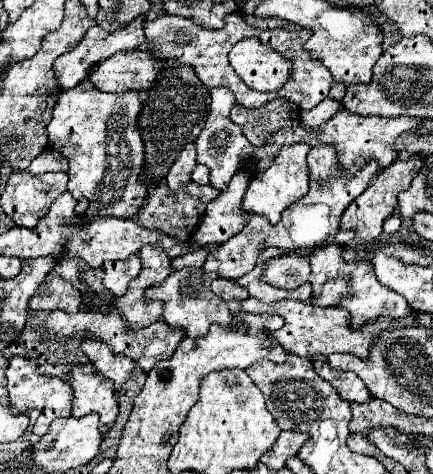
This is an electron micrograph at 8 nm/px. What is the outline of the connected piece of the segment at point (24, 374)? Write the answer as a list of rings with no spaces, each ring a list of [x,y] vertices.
[[[13,356],[9,360],[7,380],[9,380],[9,384],[7,384],[7,390],[9,390],[9,406],[11,406],[13,414],[23,414],[29,408],[37,408],[41,412],[41,416],[35,422],[35,434],[37,436],[43,436],[49,430],[49,424],[55,418],[67,418],[67,416],[71,416],[73,390],[69,388],[69,384],[65,384],[65,380],[61,380],[61,378],[41,376],[37,372],[37,366],[31,360]]]

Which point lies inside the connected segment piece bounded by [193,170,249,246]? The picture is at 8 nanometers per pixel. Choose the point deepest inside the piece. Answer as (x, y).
(223, 218)

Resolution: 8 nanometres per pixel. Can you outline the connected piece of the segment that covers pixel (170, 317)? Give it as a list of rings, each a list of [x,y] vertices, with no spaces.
[[[183,268],[183,270],[173,270],[165,282],[161,284],[153,284],[149,286],[149,290],[145,290],[145,296],[149,300],[161,300],[165,304],[165,312],[163,312],[163,320],[173,326],[173,328],[183,328],[187,336],[197,338],[197,336],[205,336],[209,326],[213,322],[221,324],[221,326],[229,326],[233,316],[227,310],[227,304],[215,296],[211,292],[211,282],[217,278],[215,272],[205,272],[203,268]]]

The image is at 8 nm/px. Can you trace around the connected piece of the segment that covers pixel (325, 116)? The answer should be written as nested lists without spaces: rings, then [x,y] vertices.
[[[325,98],[315,108],[301,112],[299,124],[305,126],[305,128],[317,128],[317,126],[325,124],[331,116],[335,116],[339,110],[343,110],[343,104],[341,102],[337,102],[333,98]]]

